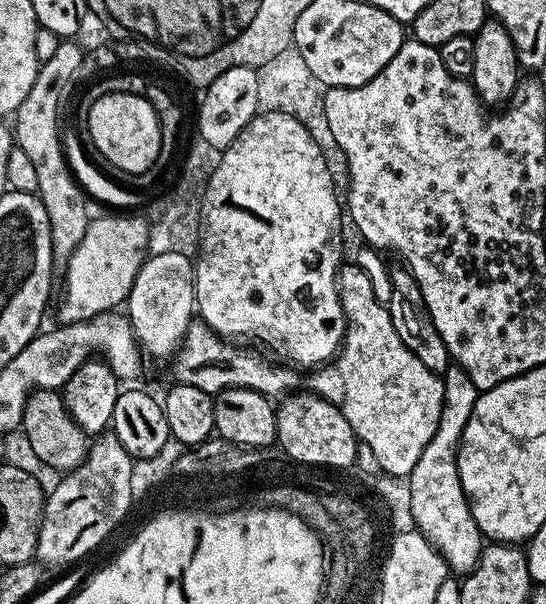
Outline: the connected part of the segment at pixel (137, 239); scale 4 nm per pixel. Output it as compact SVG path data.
M110 212L107 218L95 217L84 232L84 238L72 252L70 259L66 261L64 273L66 279L62 282L62 299L58 302L59 323L87 322L97 314L109 314L115 308L127 301L130 297L130 289L140 272L142 263L148 257L150 248L150 222L142 218L129 218L126 212Z

